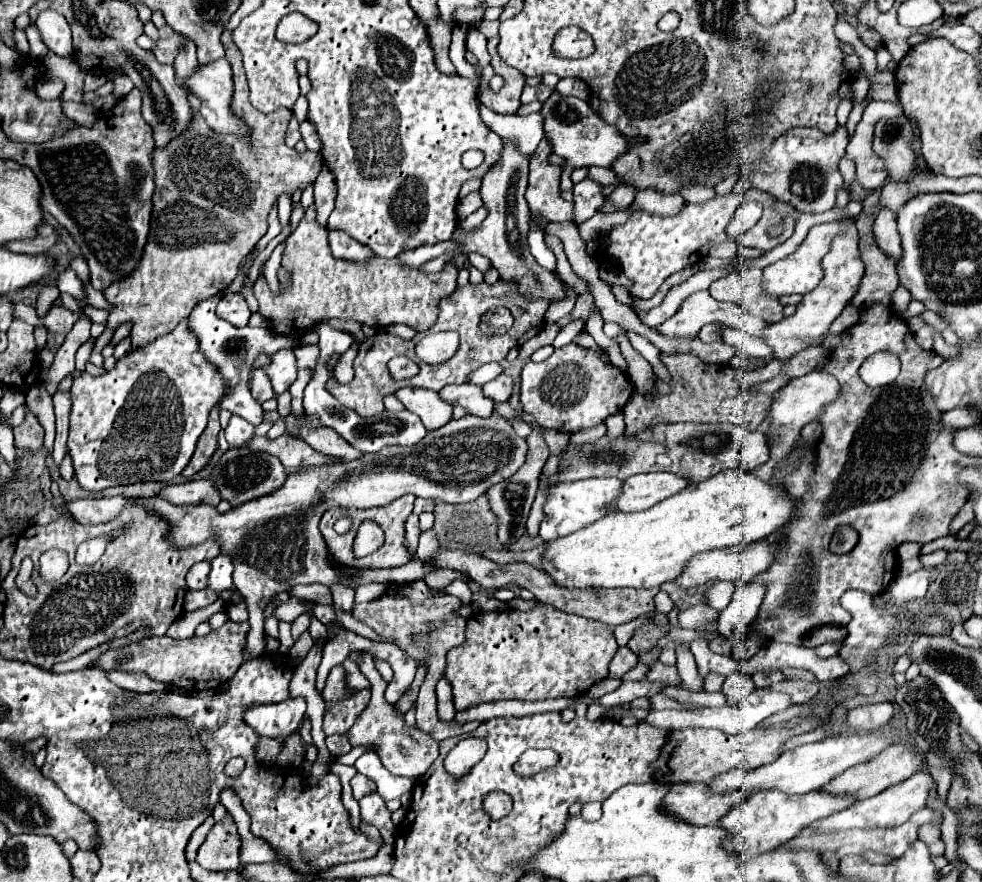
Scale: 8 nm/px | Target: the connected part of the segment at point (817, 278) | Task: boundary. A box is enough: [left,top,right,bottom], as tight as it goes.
[764,221,848,297]

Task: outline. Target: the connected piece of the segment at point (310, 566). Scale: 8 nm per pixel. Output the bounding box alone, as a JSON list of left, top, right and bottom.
[136,415,526,657]

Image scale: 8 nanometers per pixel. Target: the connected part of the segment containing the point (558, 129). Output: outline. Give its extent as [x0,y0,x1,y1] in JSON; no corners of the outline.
[540,93,628,191]

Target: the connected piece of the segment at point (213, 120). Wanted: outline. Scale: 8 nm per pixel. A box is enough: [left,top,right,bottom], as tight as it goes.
[188,59,252,141]

